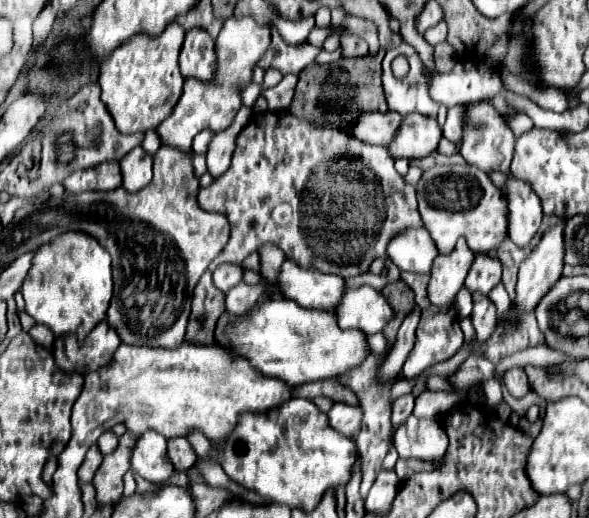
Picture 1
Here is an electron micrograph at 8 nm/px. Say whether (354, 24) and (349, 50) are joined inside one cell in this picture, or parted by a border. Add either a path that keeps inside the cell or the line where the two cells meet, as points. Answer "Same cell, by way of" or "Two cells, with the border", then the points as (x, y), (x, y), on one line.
Two cells, with the border (341, 34), (357, 33), (359, 37), (362, 37), (364, 38), (364, 40), (366, 40), (370, 52)

